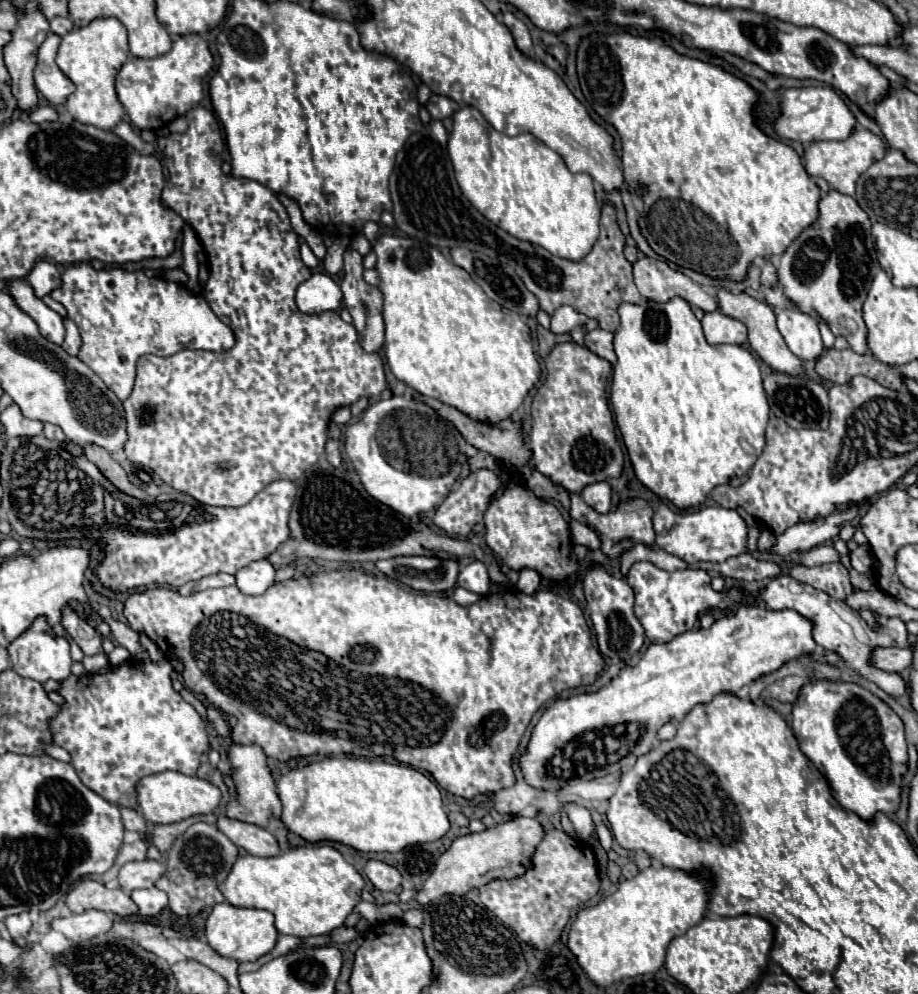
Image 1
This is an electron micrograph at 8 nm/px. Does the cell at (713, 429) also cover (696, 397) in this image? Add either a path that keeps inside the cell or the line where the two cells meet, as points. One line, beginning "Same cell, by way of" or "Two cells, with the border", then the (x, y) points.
Same cell, by way of (709, 423)

